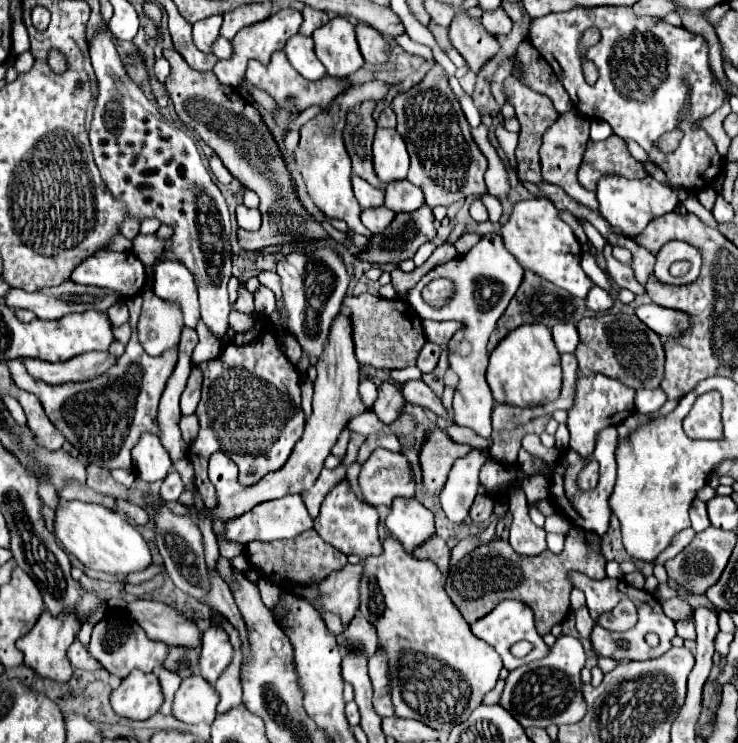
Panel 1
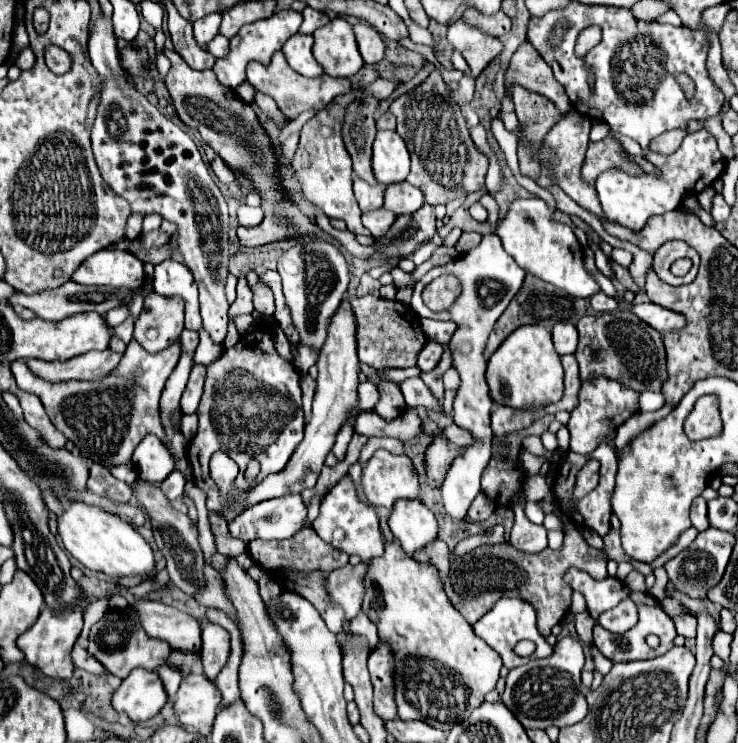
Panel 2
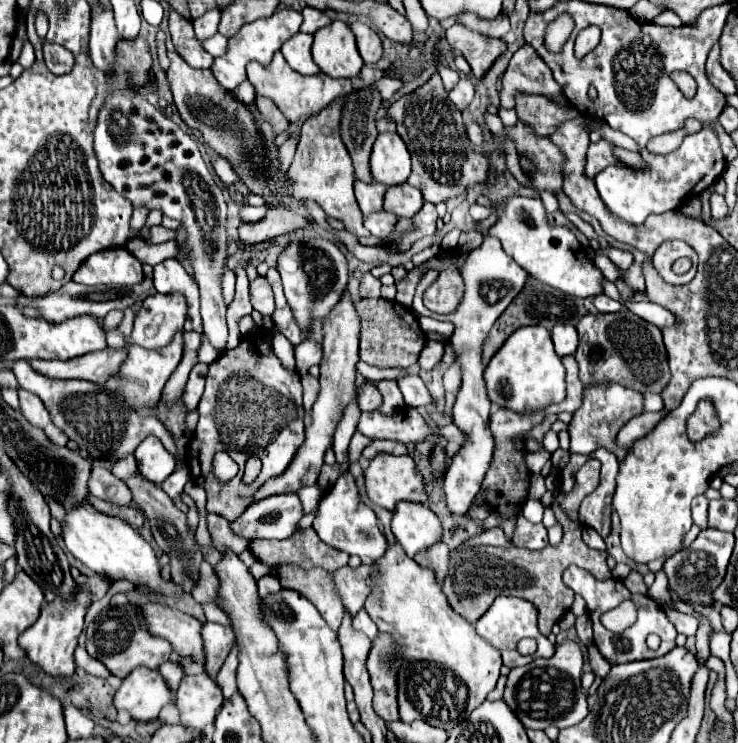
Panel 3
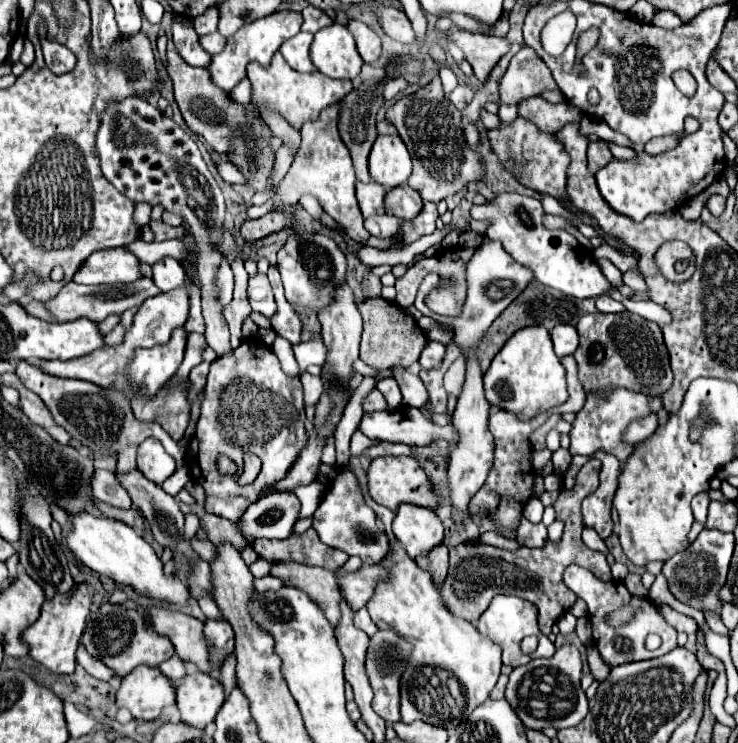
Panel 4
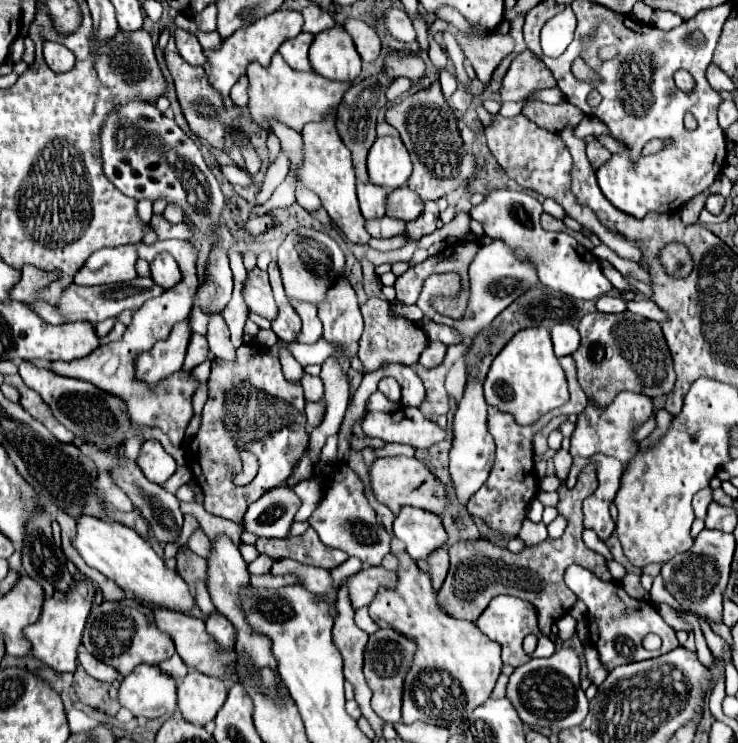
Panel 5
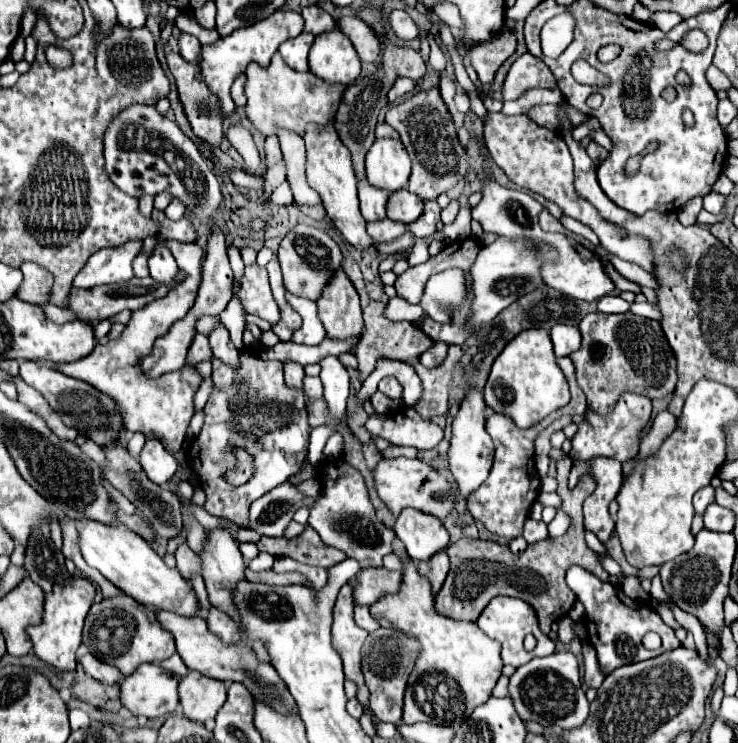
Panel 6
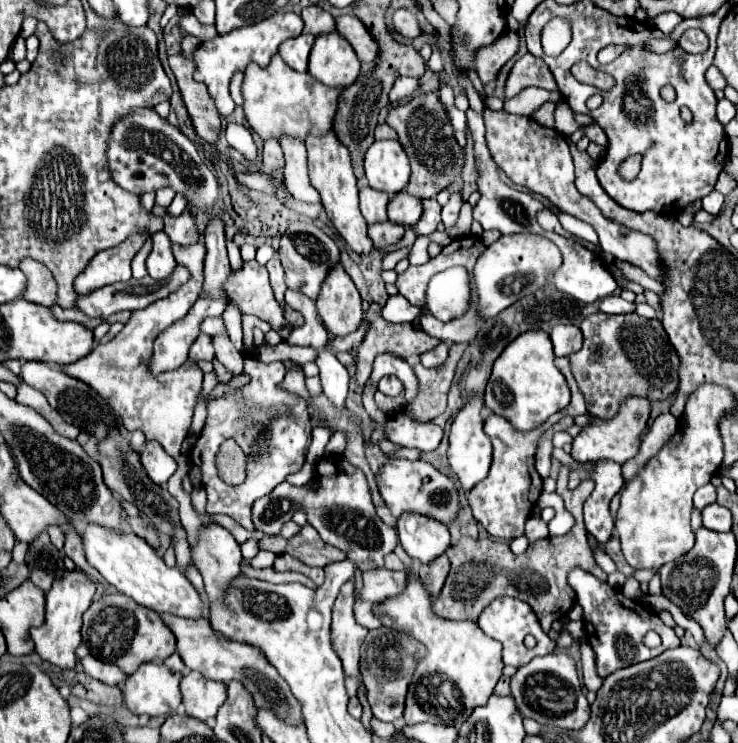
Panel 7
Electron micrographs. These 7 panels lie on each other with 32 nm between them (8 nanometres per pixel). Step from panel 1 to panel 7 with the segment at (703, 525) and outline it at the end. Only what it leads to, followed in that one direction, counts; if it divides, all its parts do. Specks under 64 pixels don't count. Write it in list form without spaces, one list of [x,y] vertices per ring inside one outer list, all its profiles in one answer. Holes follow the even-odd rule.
[[[712,484],[702,486],[702,488],[694,494],[694,506],[696,506],[698,510],[702,510],[704,506],[708,506],[708,504],[712,504],[712,502],[716,502],[716,488],[714,488]]]

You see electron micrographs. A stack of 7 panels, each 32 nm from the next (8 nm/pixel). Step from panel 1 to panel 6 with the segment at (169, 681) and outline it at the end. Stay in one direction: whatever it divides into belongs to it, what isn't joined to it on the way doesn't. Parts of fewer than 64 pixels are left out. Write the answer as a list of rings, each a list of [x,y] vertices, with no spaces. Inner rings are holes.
[[[174,654],[174,656],[170,656],[168,660],[164,660],[162,662],[162,666],[164,668],[168,668],[168,670],[172,670],[174,674],[178,674],[178,676],[186,676],[190,670],[186,668],[186,664],[180,660],[180,656],[178,654]]]

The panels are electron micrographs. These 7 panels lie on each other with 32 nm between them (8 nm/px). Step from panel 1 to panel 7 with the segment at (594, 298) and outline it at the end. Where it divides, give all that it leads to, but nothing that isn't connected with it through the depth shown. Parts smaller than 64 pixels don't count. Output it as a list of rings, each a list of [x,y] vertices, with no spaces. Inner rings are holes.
[[[612,294],[600,302],[600,310],[606,314],[630,314],[634,312],[634,302],[626,302],[620,298],[620,294]]]

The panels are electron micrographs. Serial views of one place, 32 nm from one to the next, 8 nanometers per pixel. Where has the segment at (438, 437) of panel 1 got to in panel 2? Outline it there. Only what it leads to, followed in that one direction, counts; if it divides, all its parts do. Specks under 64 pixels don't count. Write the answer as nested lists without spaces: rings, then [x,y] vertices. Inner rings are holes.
[[[436,434],[434,442],[426,450],[426,464],[428,464],[428,484],[430,486],[440,486],[446,478],[446,472],[456,456],[460,456],[464,448],[452,450],[448,446],[448,440],[442,434]]]

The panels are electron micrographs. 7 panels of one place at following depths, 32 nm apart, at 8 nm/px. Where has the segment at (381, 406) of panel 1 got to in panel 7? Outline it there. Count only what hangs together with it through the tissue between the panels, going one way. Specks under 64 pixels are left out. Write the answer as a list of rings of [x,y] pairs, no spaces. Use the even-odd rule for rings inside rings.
[[[384,376],[380,380],[380,388],[378,388],[382,394],[388,394],[388,396],[398,396],[404,386],[400,384],[400,380],[396,380],[396,376]]]

